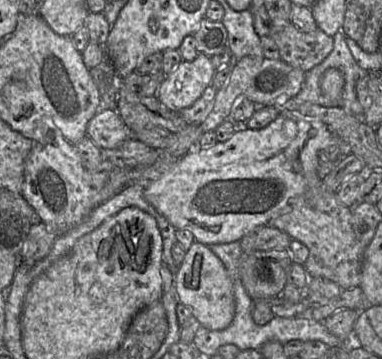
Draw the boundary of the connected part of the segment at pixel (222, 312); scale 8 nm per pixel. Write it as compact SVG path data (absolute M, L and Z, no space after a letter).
M194 241L185 252L181 265L176 268L174 284L179 303L187 306L195 320L209 330L223 330L233 321L235 316L235 300L233 295L233 283L220 259L209 249L208 246Z

